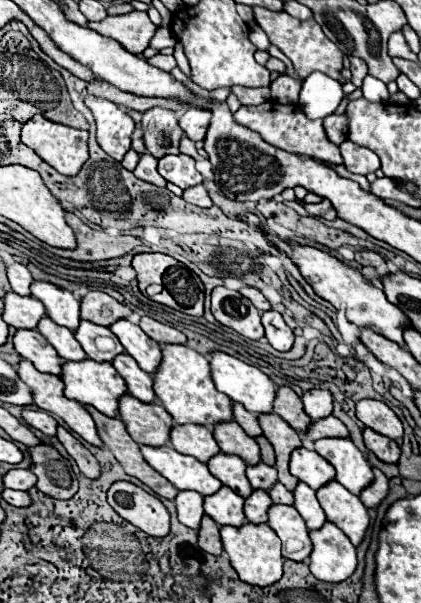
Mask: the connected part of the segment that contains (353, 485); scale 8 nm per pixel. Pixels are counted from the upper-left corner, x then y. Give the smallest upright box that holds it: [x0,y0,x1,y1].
[315,438,373,494]

